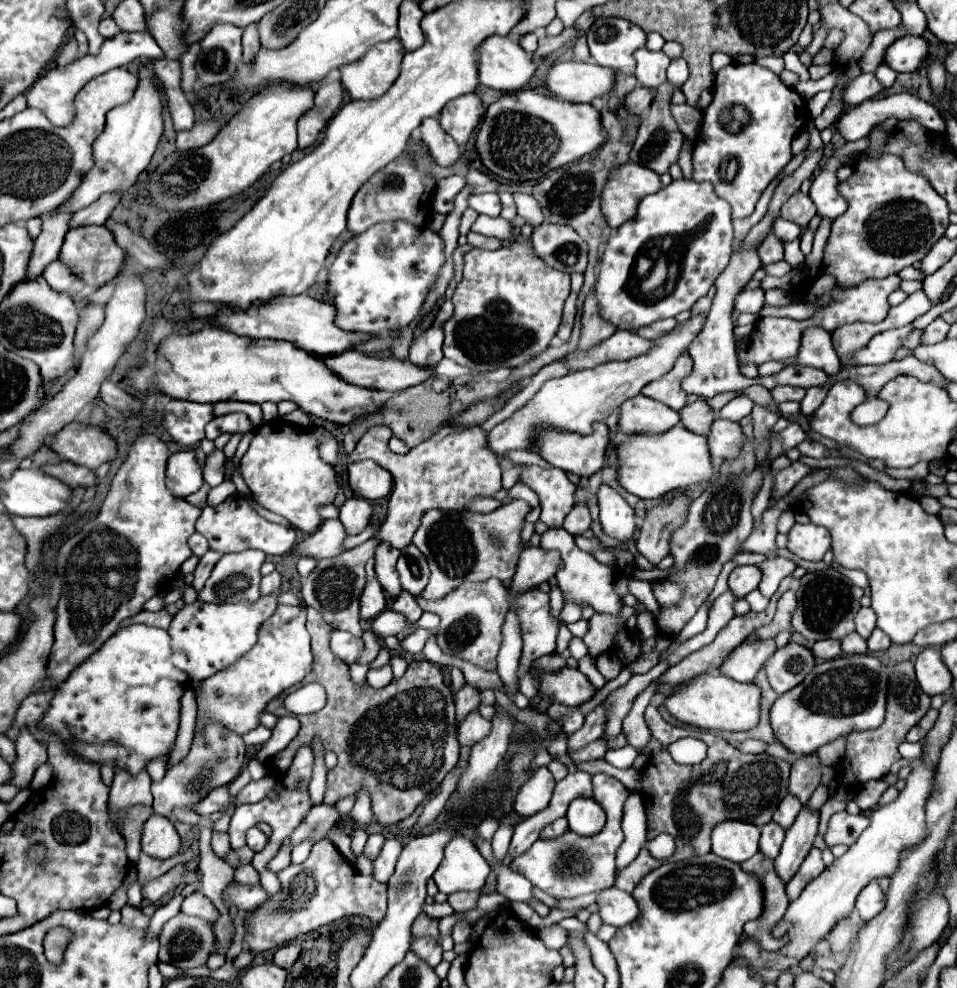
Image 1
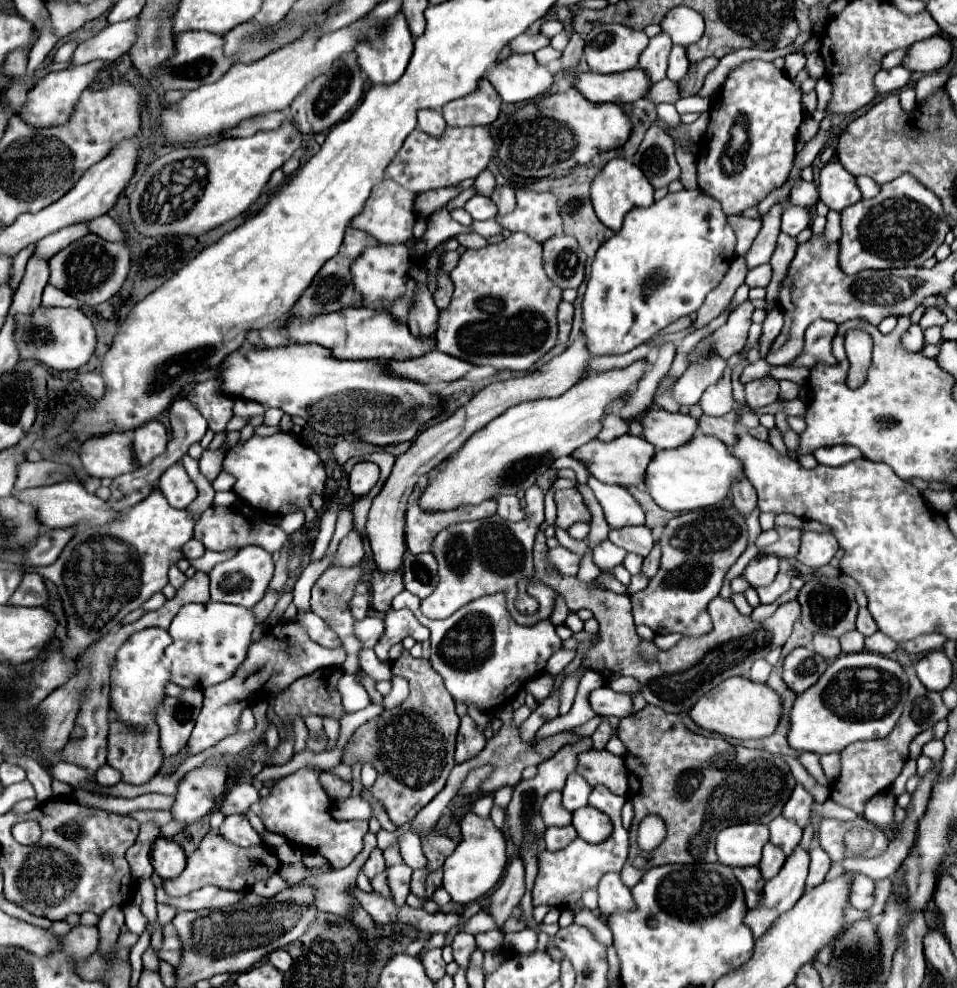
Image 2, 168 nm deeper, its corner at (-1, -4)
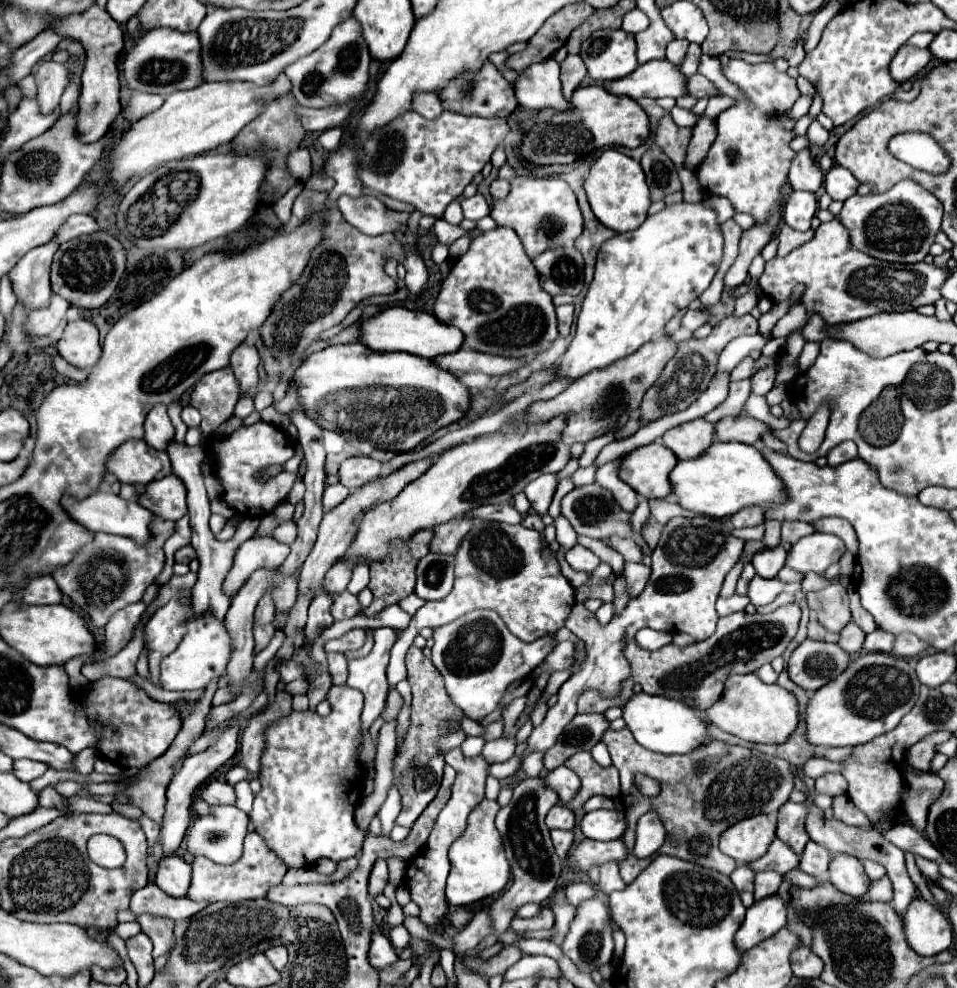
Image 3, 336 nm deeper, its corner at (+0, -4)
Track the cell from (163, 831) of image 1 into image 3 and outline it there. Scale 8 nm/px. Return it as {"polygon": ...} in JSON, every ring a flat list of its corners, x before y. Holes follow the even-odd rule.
{"polygon":[[166,856,160,860,156,886,174,898,184,898,192,880,192,866,178,856]]}

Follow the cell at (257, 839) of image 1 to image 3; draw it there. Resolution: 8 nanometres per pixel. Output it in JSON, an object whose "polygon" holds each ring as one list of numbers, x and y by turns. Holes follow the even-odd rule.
{"polygon":[[210,806,210,814,198,816,188,830,188,852,192,856,206,856,216,864,234,864,242,856,242,842,246,836,248,814,236,806]]}

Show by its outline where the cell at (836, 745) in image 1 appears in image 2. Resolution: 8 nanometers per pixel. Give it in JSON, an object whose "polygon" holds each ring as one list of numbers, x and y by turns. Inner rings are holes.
{"polygon":[[825,754,821,756,821,766,825,770,825,776,835,782,835,778,839,776,839,754]]}

